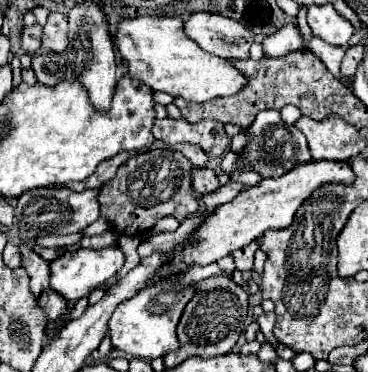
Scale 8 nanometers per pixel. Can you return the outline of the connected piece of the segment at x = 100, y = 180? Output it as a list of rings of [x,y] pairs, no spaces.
[[[118,153],[116,157],[112,157],[112,159],[108,159],[108,161],[102,161],[102,163],[98,165],[98,169],[96,169],[96,173],[94,173],[92,177],[88,177],[88,179],[84,179],[84,181],[80,181],[80,183],[68,183],[68,187],[70,187],[70,189],[74,189],[74,191],[100,189],[100,185],[108,183],[108,181],[116,175],[118,165],[120,165],[120,163],[124,163],[128,157],[134,157],[134,155],[136,155],[136,153]]]

